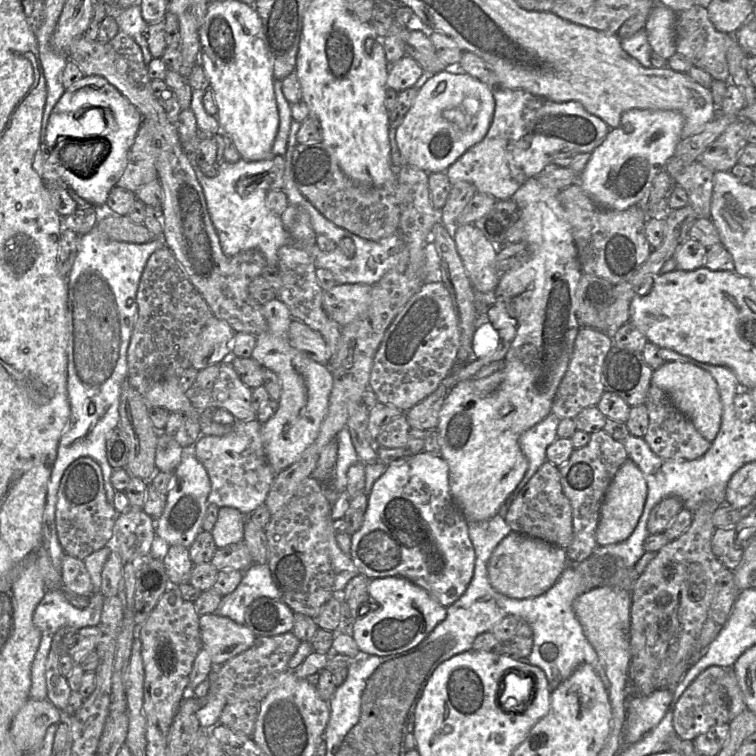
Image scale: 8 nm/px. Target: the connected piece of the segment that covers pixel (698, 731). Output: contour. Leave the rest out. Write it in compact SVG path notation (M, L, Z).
M711 666L703 671L681 695L673 712L673 728L680 739L694 741L712 727L731 722L726 676L726 669Z

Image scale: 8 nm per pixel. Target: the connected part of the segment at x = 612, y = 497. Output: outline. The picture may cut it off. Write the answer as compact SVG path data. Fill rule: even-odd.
M627 458L616 472L602 503L596 530L596 541L599 546L621 542L631 535L643 512L646 497L646 480L638 466Z

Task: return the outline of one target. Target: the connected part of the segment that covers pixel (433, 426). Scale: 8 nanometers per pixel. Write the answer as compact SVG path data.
M441 383L432 394L406 412L410 428L437 430L439 413L449 392L450 389Z

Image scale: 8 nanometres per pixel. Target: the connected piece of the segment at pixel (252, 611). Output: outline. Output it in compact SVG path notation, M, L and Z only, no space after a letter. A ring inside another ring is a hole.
M255 599L245 613L245 624L258 636L276 636L292 631L294 612L282 600Z

